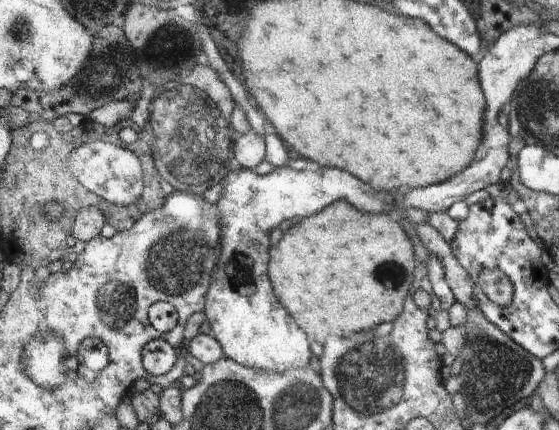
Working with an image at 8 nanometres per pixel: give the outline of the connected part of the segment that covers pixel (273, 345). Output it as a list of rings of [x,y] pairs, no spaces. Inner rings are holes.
[[[309,162],[305,170],[278,167],[262,175],[237,166],[222,183],[222,197],[217,202],[222,216],[222,254],[214,269],[203,310],[210,324],[210,334],[221,344],[223,356],[240,366],[278,374],[293,368],[308,368],[312,354],[304,336],[305,331],[282,306],[273,281],[268,280],[268,250],[271,250],[268,234],[284,220],[310,217],[341,200],[350,202],[354,208],[366,214],[401,216],[402,213],[397,212],[394,204],[396,195],[375,191],[348,171]]]

